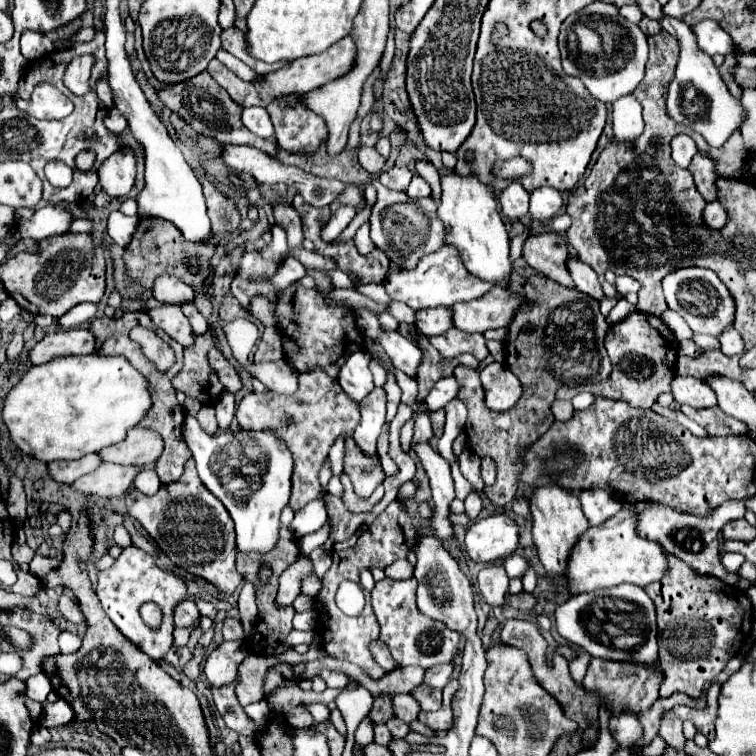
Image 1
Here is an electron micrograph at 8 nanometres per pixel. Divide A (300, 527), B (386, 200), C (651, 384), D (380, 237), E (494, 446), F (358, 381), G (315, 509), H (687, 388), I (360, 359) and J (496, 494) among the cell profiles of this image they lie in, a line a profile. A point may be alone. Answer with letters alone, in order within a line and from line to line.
A G
B D
C
E J
F I
H

